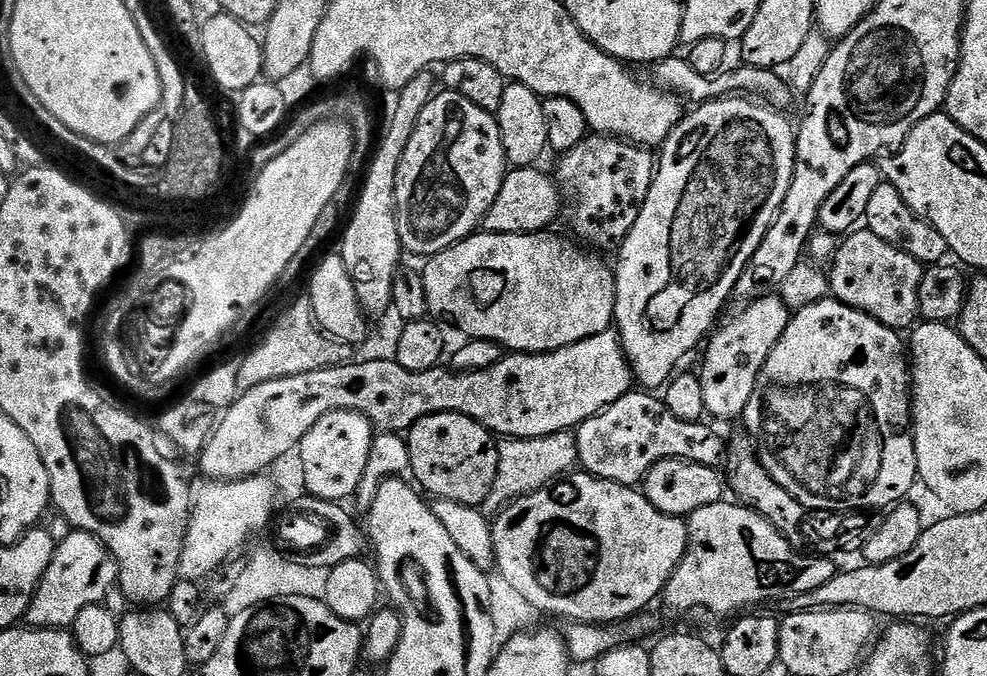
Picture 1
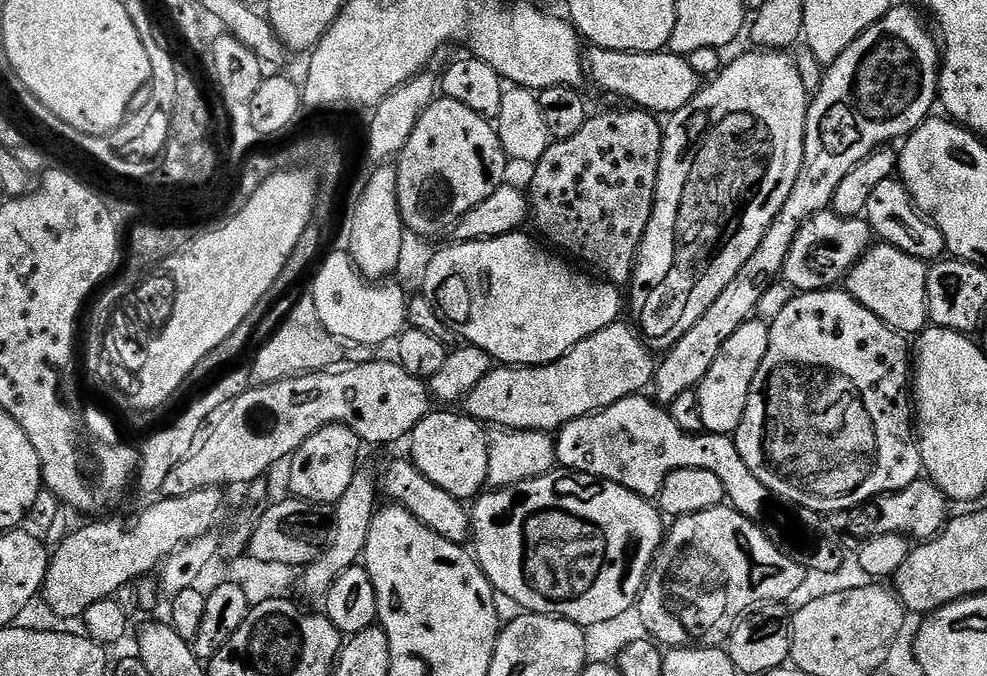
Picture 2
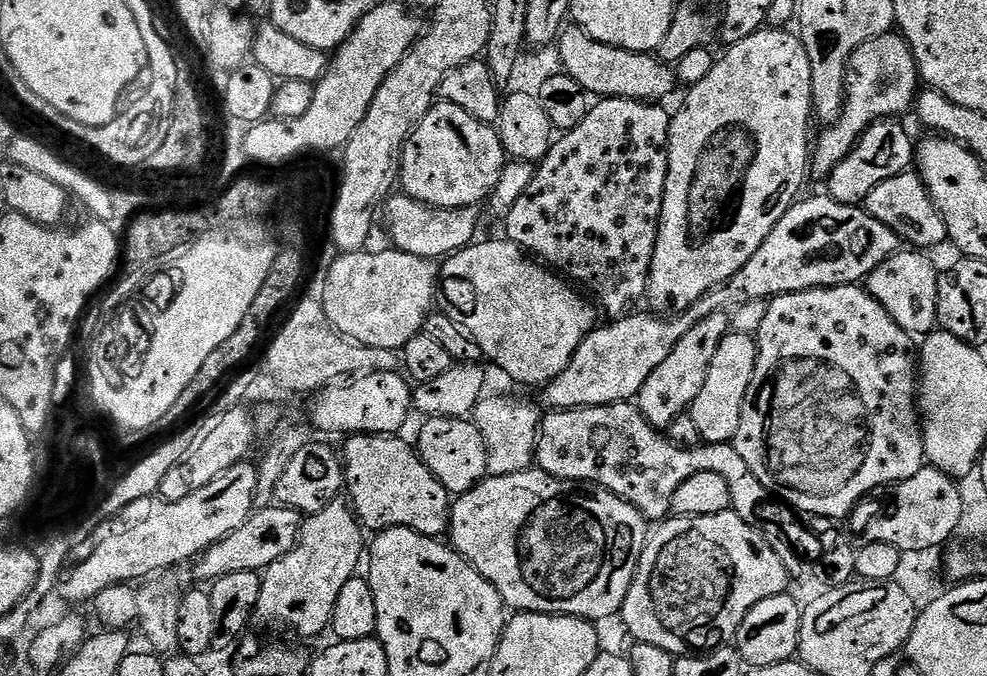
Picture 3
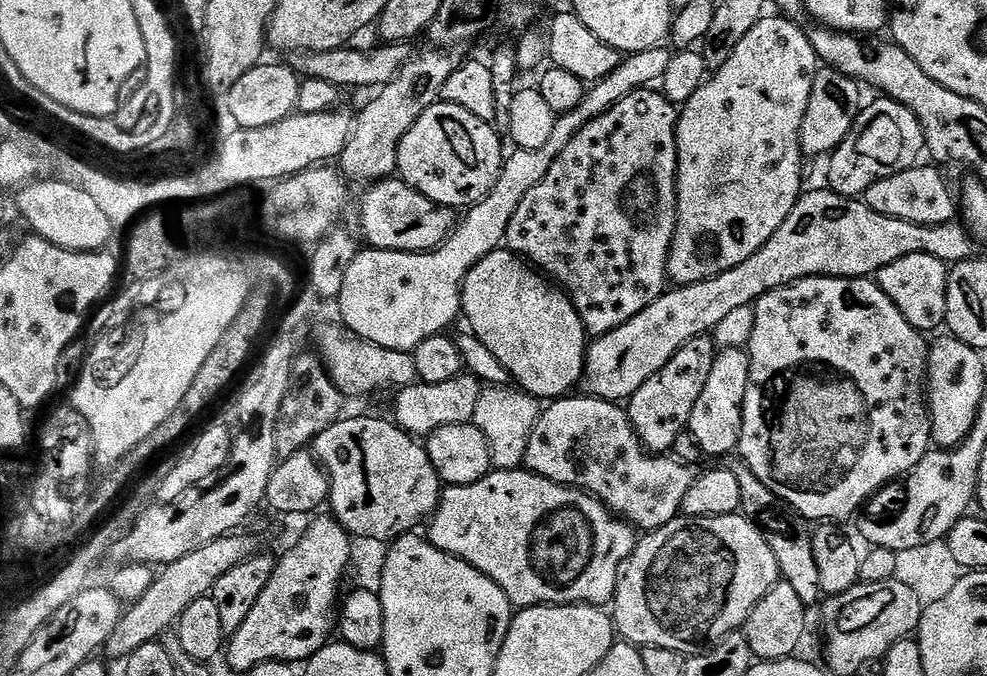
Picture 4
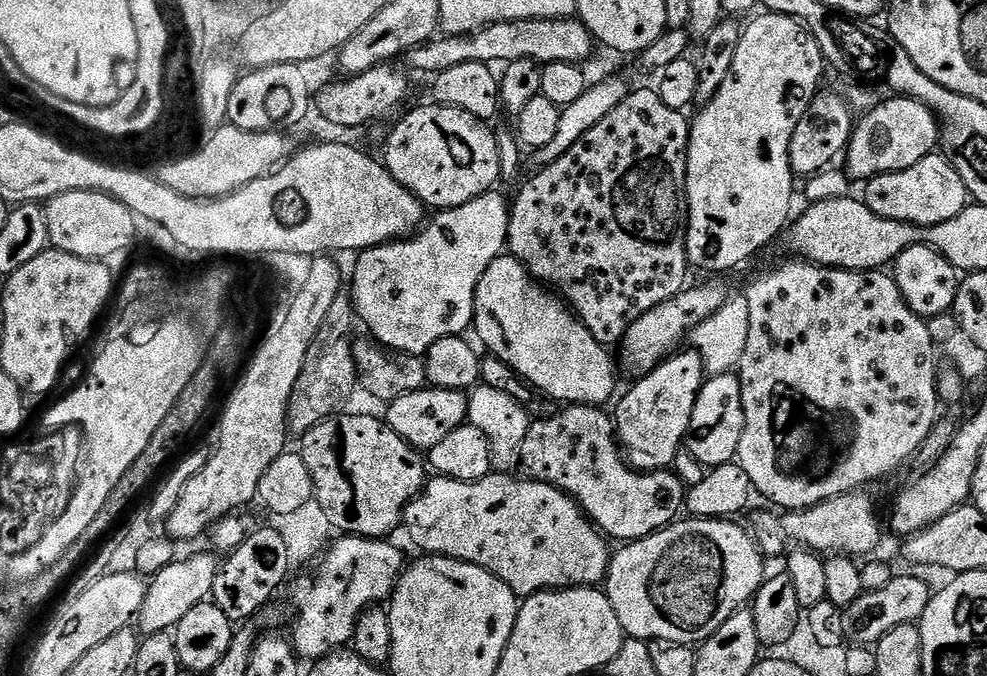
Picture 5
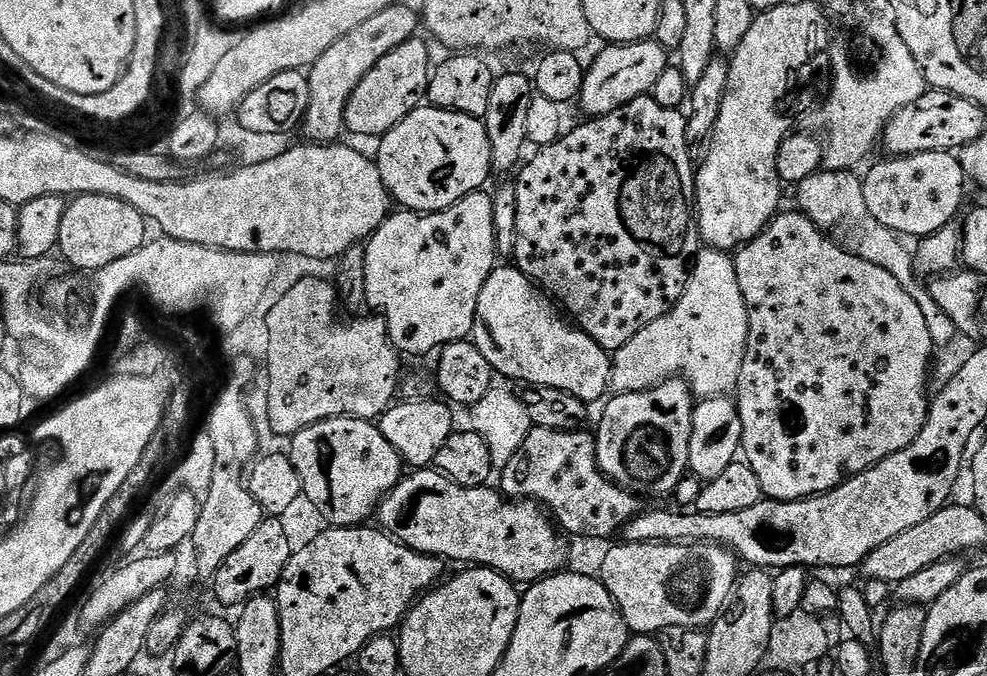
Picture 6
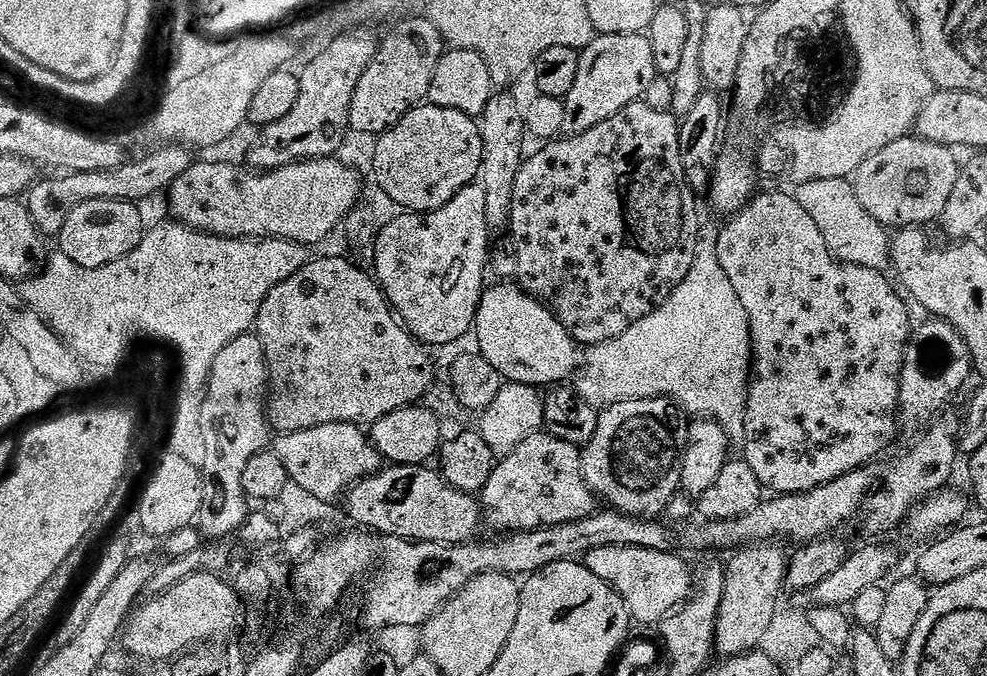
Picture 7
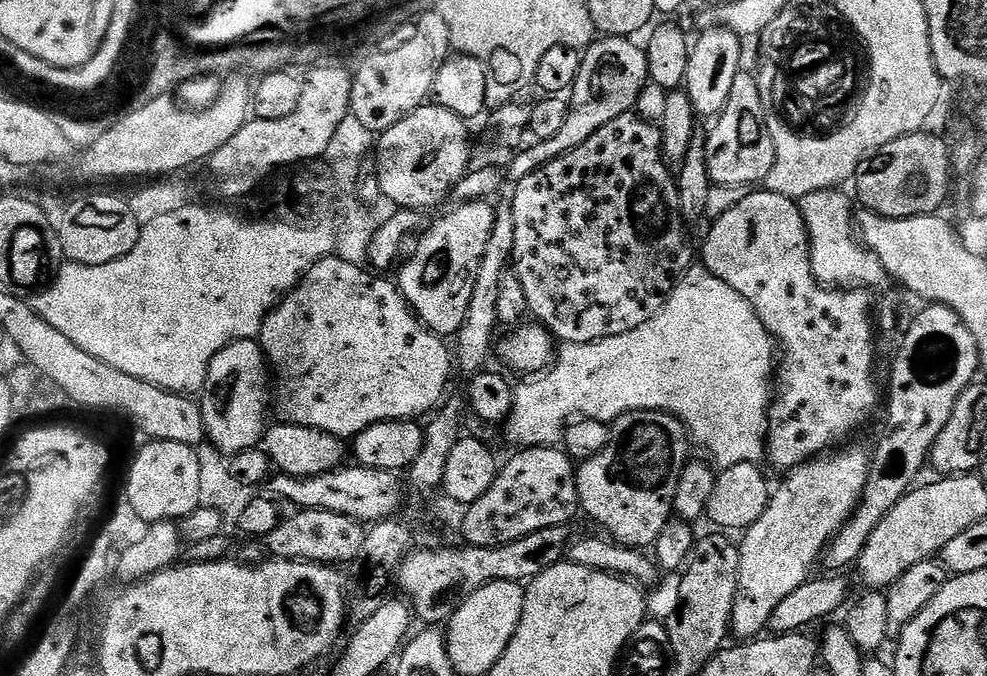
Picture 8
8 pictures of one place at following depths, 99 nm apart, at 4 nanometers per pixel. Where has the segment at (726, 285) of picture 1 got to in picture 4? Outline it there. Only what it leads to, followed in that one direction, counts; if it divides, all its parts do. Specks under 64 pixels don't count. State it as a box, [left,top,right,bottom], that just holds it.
[668,14,817,286]

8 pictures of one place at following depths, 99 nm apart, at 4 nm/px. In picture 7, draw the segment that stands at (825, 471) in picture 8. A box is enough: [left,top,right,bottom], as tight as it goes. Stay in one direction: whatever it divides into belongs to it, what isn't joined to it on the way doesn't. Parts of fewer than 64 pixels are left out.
[716,546,789,658]

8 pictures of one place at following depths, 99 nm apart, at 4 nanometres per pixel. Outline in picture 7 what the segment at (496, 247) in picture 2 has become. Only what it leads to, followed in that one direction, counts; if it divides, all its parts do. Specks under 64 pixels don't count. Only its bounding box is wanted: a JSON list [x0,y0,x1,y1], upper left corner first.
[474,282,582,386]

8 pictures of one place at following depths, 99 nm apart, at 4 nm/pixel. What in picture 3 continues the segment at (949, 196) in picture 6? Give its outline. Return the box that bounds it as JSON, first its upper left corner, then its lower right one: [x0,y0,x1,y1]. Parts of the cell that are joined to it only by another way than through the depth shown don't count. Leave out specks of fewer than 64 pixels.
[862,170,948,250]

